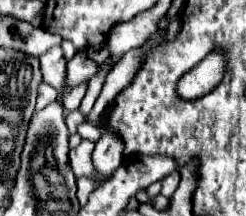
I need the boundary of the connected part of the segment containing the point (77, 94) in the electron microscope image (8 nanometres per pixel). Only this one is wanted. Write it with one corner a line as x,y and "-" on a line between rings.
80,84
78,88
64,92
64,100
62,100
64,102
64,110
66,112
74,112
80,106
80,100
84,98
84,92
86,92
86,84

